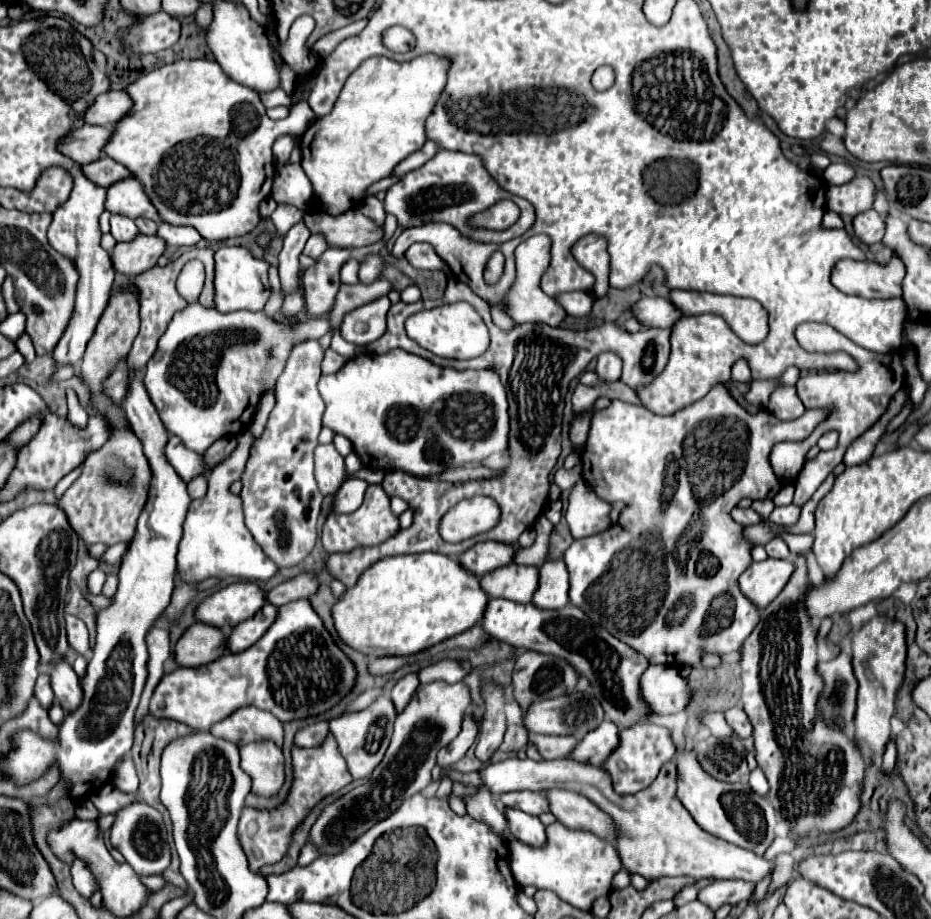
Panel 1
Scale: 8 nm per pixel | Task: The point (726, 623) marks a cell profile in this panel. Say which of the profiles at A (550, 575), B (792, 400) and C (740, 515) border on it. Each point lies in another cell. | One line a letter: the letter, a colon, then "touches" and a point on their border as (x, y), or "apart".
A: touches (568, 579)
B: touches (784, 420)
C: touches (733, 517)

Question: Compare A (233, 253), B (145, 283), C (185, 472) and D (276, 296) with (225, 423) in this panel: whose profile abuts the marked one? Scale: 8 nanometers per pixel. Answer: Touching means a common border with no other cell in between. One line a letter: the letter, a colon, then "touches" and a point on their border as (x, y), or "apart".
A: touches (236, 310)
B: touches (185, 300)
C: touches (184, 445)
D: touches (268, 314)

